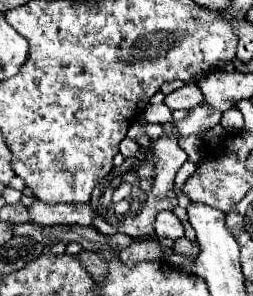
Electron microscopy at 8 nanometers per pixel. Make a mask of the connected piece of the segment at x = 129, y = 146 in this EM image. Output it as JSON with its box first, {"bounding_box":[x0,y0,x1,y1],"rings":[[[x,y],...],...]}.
{"bounding_box":[119,137,139,157],"rings":[[[125,137],[125,139],[119,143],[119,153],[121,153],[123,157],[133,157],[133,155],[137,155],[137,151],[139,151],[137,141],[133,141],[133,139],[129,139],[129,137]]]}

